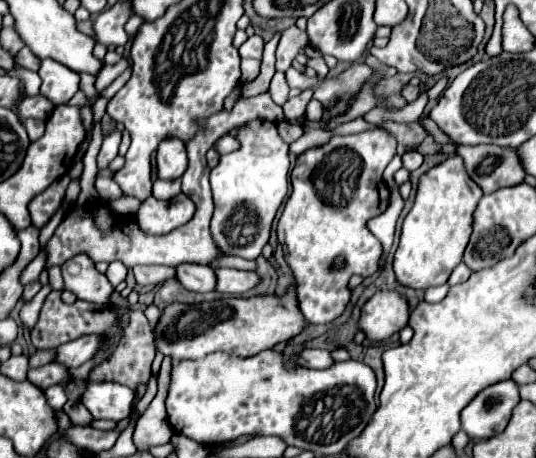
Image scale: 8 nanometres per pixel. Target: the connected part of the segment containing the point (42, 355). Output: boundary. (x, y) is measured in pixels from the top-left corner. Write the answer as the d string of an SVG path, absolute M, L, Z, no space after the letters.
M55 348L53 350L37 350L33 356L29 356L31 368L39 368L43 364L49 364L55 360Z

